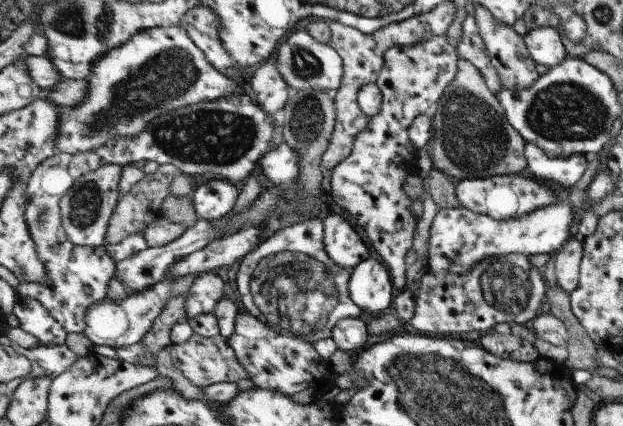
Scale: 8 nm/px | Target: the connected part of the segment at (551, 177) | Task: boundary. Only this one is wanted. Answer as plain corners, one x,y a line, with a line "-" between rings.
526,143
525,157
531,177
543,183
557,183
559,189
569,189
586,169
589,155
577,153
567,158
550,159
535,145

